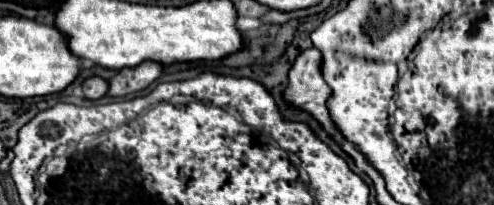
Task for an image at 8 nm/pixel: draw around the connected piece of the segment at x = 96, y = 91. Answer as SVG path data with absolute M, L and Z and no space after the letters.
M93 76L93 78L87 78L87 80L83 82L83 96L85 96L87 100L99 100L99 98L103 98L105 94L107 94L107 80Z

